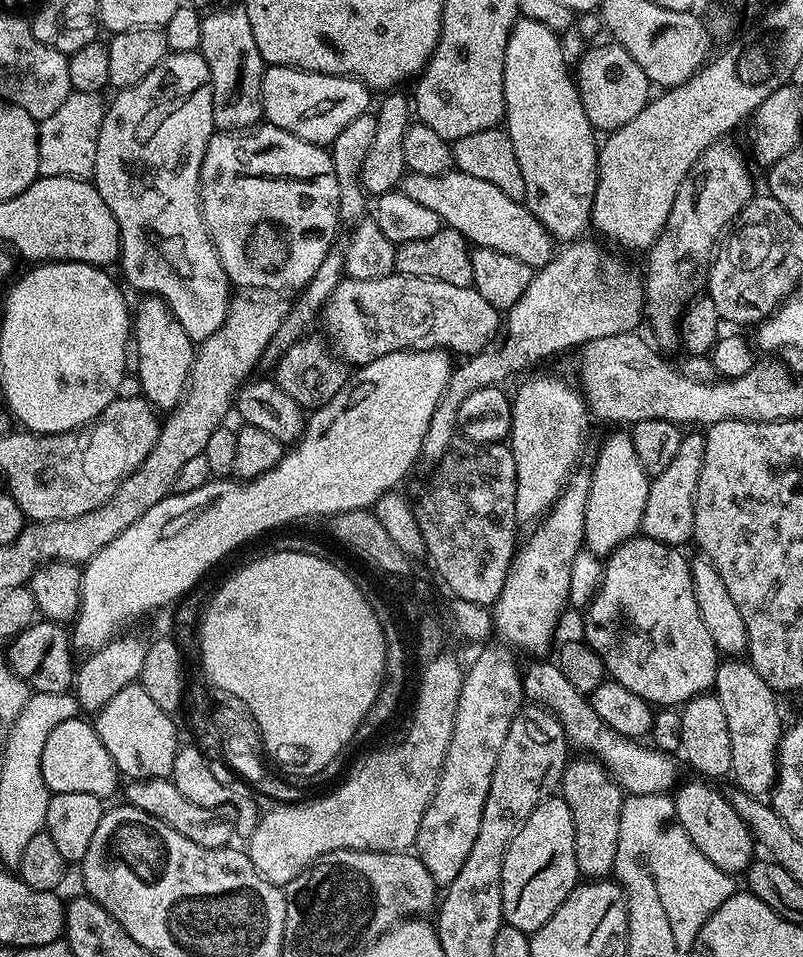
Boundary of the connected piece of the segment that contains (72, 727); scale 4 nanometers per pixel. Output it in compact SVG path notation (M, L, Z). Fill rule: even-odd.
M83 718L58 722L58 726L50 730L50 738L46 738L46 747L42 749L42 778L49 793L94 794L101 798L114 795L116 787L118 792L122 784L110 750L102 746L102 738L98 738L95 727Z

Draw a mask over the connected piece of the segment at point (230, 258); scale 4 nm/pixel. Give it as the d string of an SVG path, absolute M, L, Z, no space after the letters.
M261 122L255 128L247 130L217 131L210 138L210 142L206 146L206 154L202 158L202 170L200 171L200 205L206 222L206 230L211 239L216 236L216 228L220 228L220 224L228 224L228 220L232 220L232 252L217 252L217 254L229 281L235 287L237 284L240 290L257 288L260 291L257 293L268 294L264 292L276 292L279 288L293 288L293 290L305 288L310 282L310 278L314 278L318 266L322 266L322 258L326 258L328 251L337 243L336 224L338 225L340 220L340 183L338 182L338 174L334 174L331 151L319 144L306 142L302 138L267 122Z

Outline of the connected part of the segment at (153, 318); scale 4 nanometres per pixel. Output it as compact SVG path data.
M148 296L140 305L135 305L134 319L130 324L130 336L134 341L134 368L140 379L139 391L157 410L171 410L184 397L188 386L188 375L192 369L194 342L182 330L182 322L174 318L168 304L158 296Z

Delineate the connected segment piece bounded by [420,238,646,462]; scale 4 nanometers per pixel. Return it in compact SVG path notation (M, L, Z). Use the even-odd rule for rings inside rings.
M580 238L575 242L569 243L567 246L561 247L564 248L555 253L552 259L547 265L540 268L539 271L533 275L530 286L526 286L526 294L522 294L522 298L518 298L518 302L514 302L512 308L507 309L506 319L503 321L502 335L499 337L498 342L493 342L488 345L488 347L483 348L482 351L475 353L471 358L465 359L468 360L465 364L457 363L452 370L452 377L448 380L448 385L446 390L442 394L442 398L438 398L438 406L434 406L434 414L430 414L430 426L426 426L426 438L422 438L422 450L420 451L421 457L426 461L432 460L431 462L439 462L439 460L448 453L449 448L452 447L454 443L454 433L457 431L456 419L458 418L458 410L462 406L462 402L466 402L466 398L470 398L470 394L474 394L474 390L482 390L483 388L491 388L493 386L503 385L505 382L503 380L508 380L511 376L516 376L519 372L524 371L530 364L536 363L538 360L544 359L546 356L556 356L559 352L564 352L567 348L576 348L579 349L585 344L589 344L591 340L601 340L607 336L617 336L623 332L631 332L633 330L639 329L639 324L642 317L646 312L646 288L642 283L641 277L640 280L631 272L630 269L626 268L618 260L604 260L604 256L600 253L600 248L595 244L594 241L588 240L589 238Z

